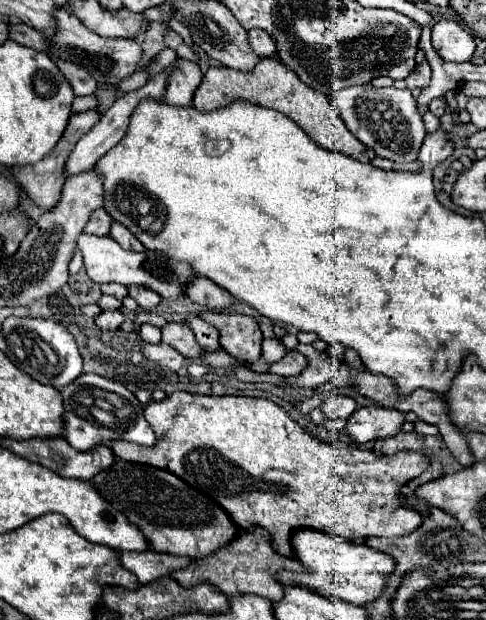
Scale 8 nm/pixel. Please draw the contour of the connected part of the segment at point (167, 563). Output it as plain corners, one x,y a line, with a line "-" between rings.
154,550
148,552
120,552
120,560
124,568
134,572
140,580
140,584
150,584
162,576
170,576
174,568
186,568
190,564
190,558
186,556
170,556
170,554
158,554

